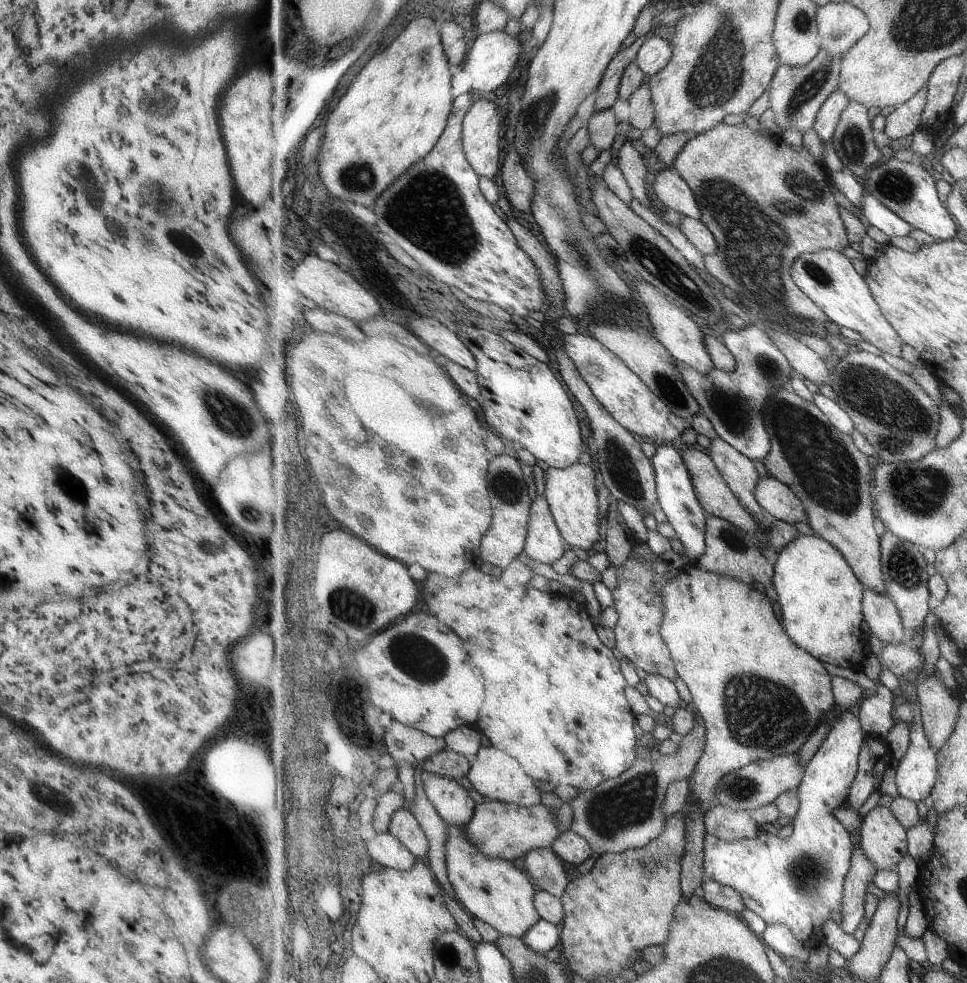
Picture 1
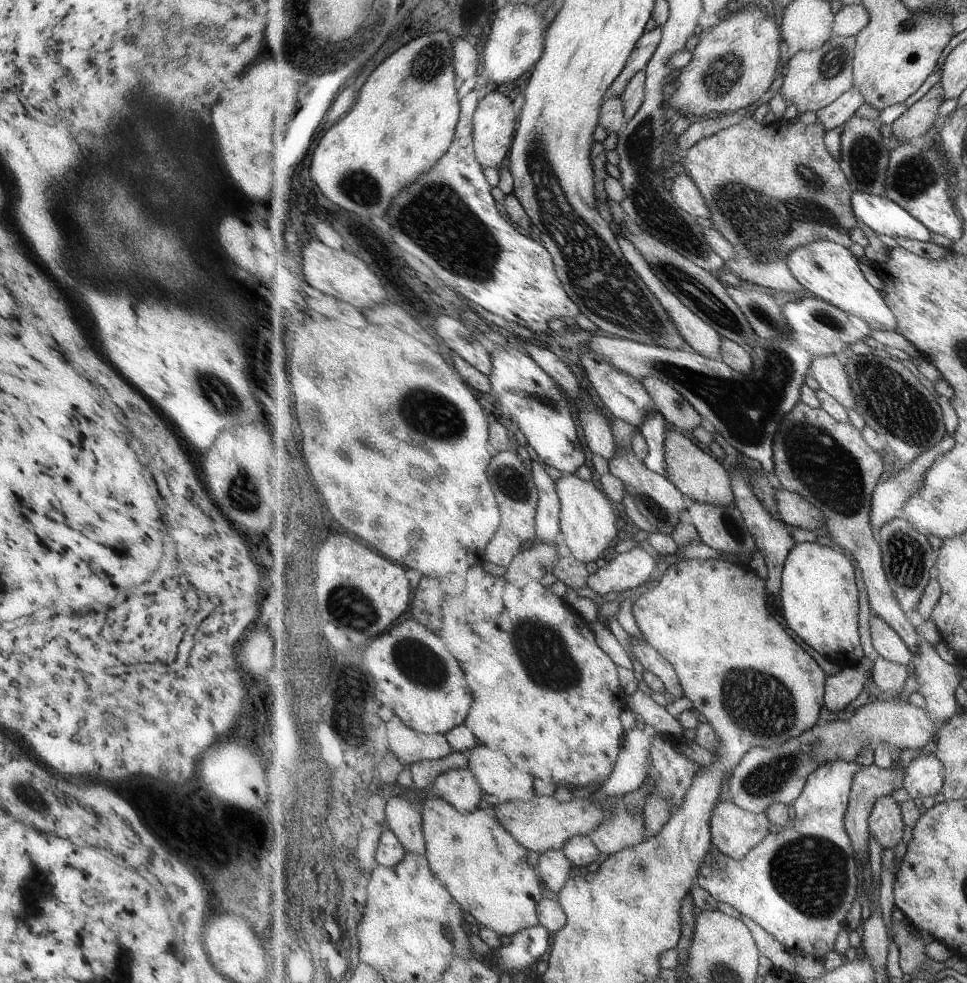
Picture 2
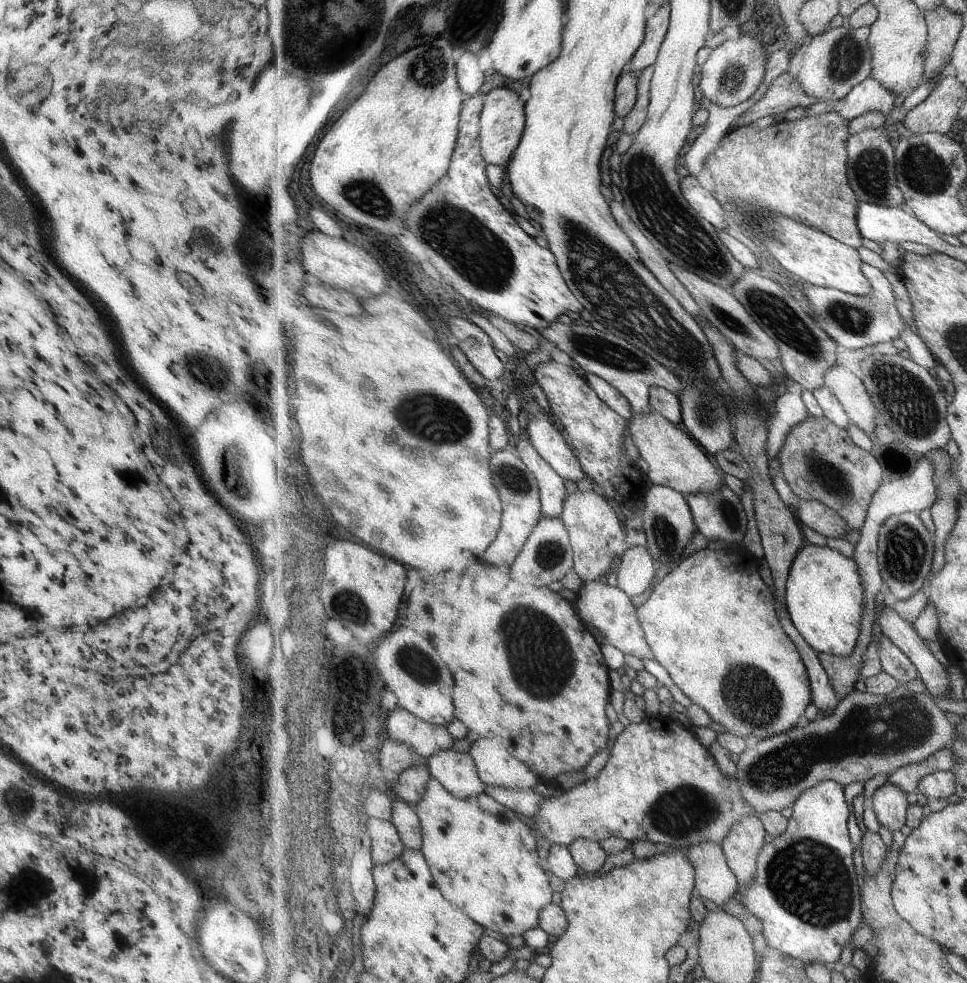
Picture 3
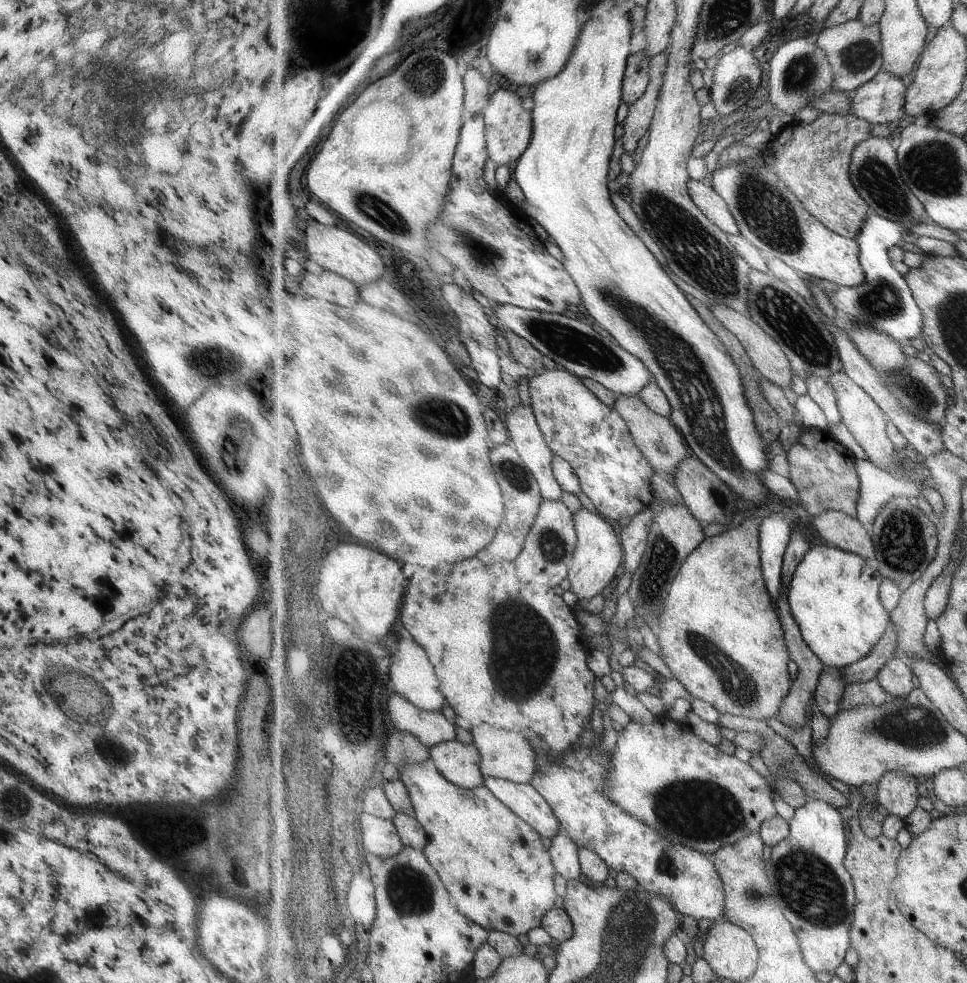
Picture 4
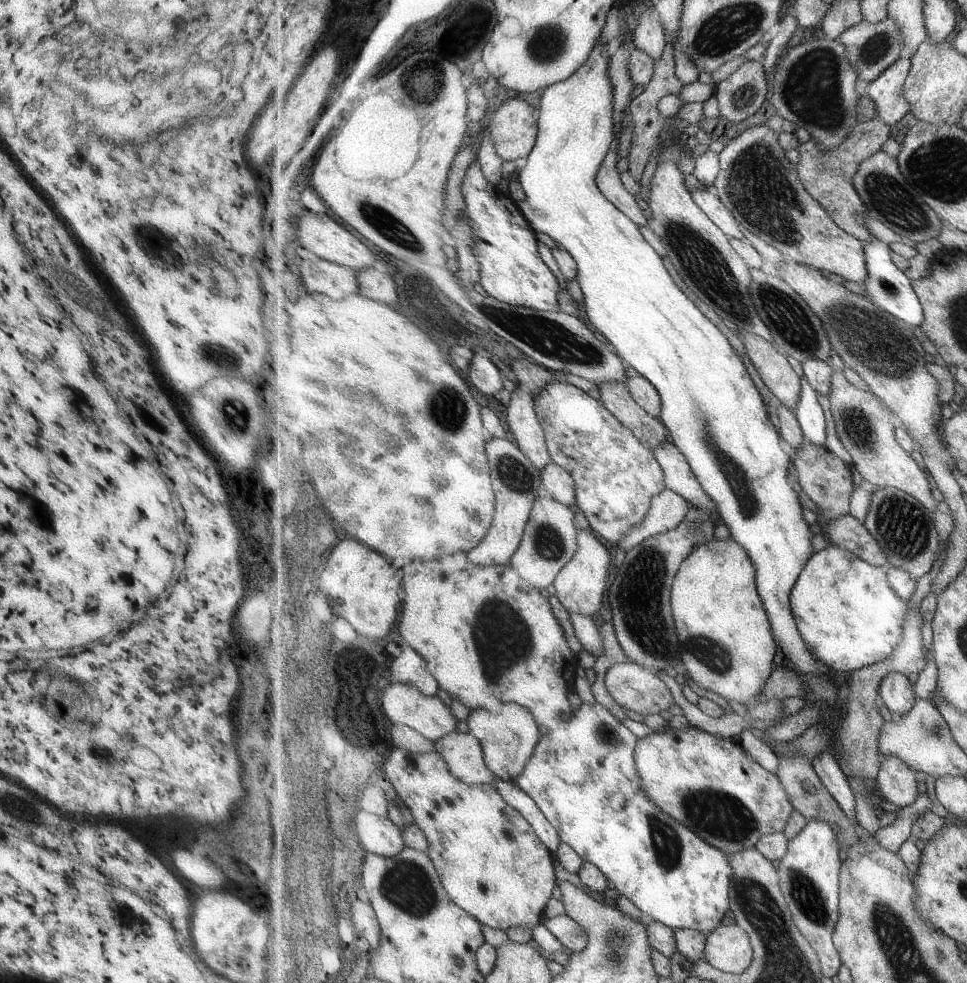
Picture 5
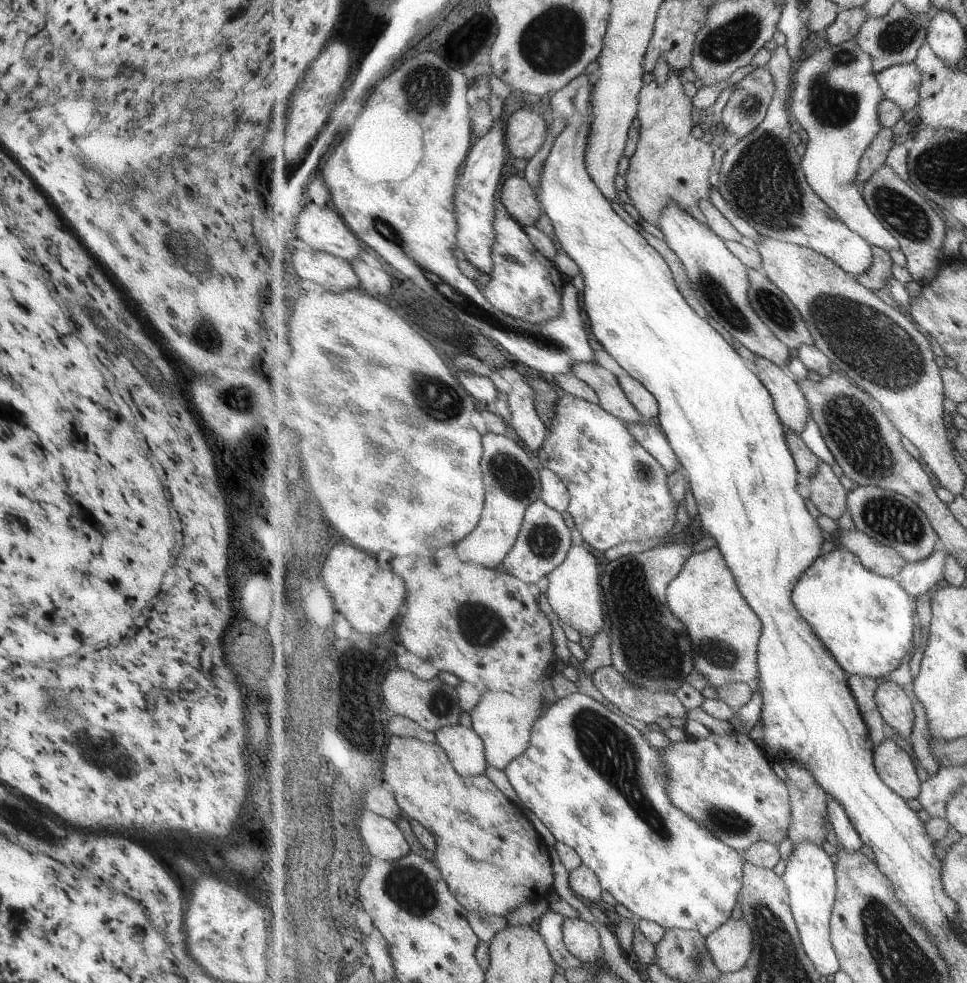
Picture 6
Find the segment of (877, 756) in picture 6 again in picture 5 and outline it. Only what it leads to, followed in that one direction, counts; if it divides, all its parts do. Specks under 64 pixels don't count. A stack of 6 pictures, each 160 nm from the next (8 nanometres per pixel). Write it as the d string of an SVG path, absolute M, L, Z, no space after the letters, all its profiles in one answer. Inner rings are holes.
M887 755L878 774L879 794L900 808L919 798L917 774L901 757Z

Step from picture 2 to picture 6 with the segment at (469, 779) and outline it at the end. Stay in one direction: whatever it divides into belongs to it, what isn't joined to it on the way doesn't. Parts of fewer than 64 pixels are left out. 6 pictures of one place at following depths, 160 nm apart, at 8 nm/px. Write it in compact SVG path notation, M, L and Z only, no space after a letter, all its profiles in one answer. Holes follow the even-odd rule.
M463 724L446 726L436 732L438 742L448 752L457 772L477 776L485 772L488 760L486 746L479 733Z

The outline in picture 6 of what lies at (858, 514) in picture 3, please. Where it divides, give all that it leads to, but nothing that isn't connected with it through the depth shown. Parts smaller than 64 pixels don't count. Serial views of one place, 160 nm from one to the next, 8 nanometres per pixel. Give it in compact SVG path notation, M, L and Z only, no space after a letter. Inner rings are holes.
M821 461L819 472L808 482L809 498L821 514L838 521L848 511L847 497L850 491L845 490L830 464Z

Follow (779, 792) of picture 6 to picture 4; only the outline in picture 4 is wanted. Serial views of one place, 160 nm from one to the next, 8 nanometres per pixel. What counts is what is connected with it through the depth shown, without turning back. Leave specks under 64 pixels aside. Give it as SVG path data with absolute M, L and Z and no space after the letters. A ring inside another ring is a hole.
M665 714L661 715L653 724L639 724L631 721L627 726L618 728L616 746L612 754L614 770L608 775L608 790L606 793L612 798L612 801L621 805L628 813L633 813L676 843L689 845L692 849L699 849L711 856L723 847L739 843L741 839L752 833L759 833L767 820L777 816L773 790L771 790L769 782L751 764L734 756L729 746L709 744L709 742L694 734L685 723L670 720Z

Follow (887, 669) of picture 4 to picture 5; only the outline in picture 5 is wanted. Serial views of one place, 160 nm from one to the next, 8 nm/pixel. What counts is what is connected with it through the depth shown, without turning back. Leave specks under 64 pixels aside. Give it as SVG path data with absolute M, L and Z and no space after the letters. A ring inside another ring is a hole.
M894 672L888 674L880 683L879 697L897 716L907 715L916 706L913 684L904 674Z

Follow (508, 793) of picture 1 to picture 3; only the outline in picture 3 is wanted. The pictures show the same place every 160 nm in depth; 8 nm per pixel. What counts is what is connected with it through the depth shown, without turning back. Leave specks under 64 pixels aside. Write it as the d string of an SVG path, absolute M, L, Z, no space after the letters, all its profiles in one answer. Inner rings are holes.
M477 738L470 753L487 786L533 789L542 781L535 769L505 746L502 738Z

